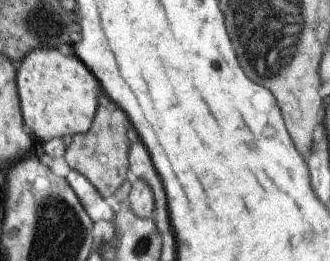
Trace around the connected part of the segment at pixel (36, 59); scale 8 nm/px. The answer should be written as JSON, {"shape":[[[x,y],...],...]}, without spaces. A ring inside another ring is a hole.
{"shape":[[[38,47],[16,64],[16,80],[24,128],[42,146],[54,138],[86,132],[96,112],[98,82],[76,58],[64,56],[56,48]]]}

